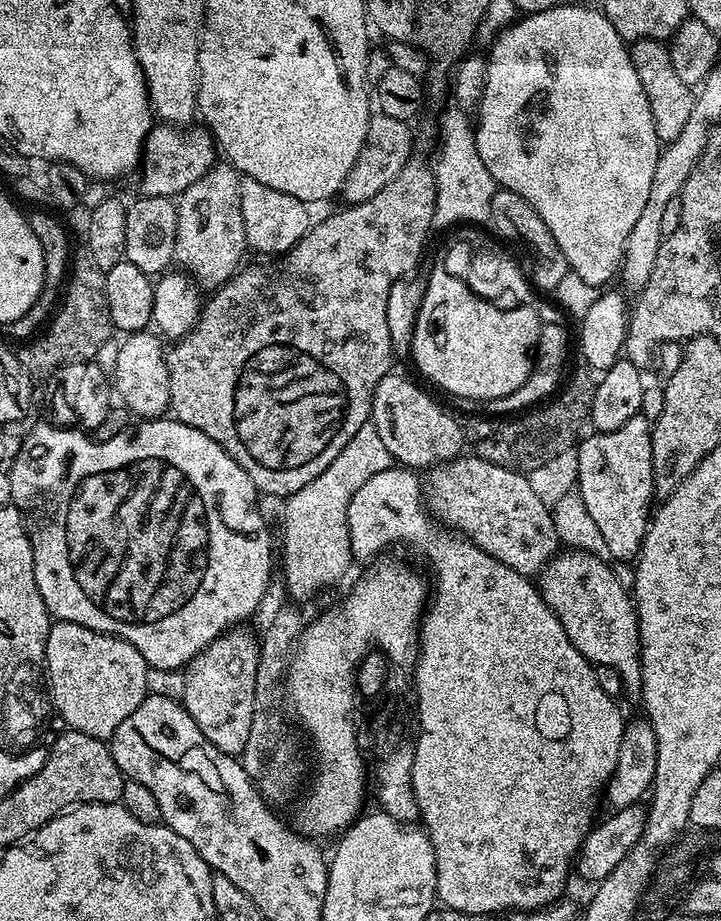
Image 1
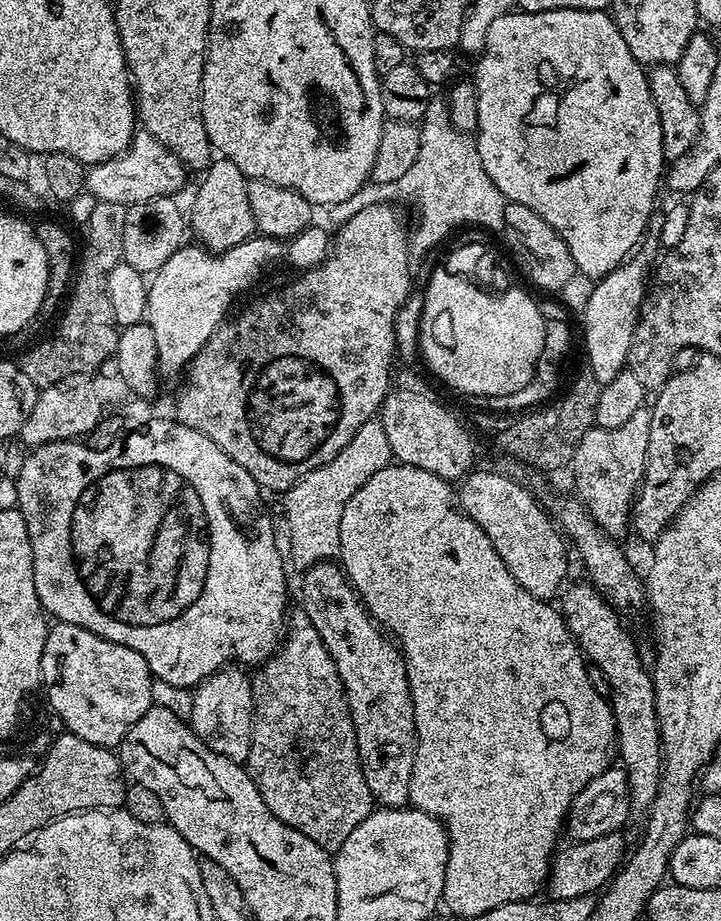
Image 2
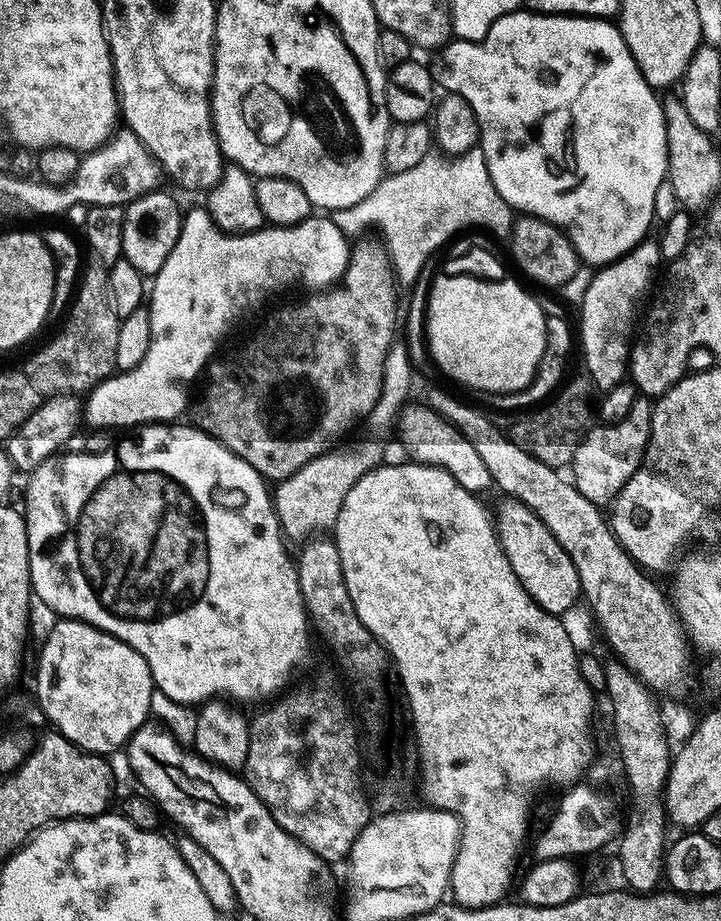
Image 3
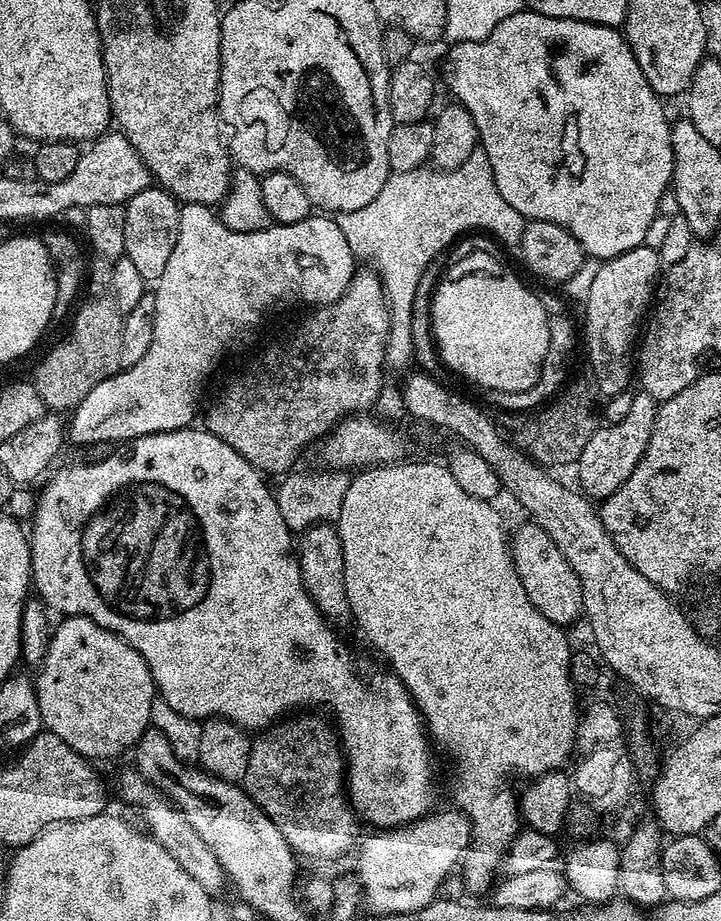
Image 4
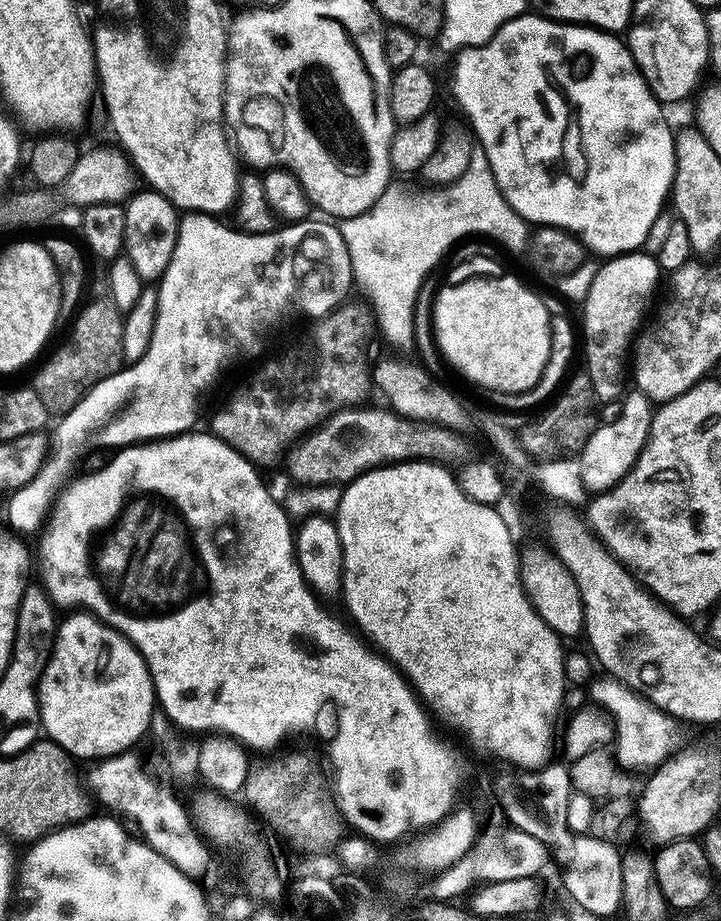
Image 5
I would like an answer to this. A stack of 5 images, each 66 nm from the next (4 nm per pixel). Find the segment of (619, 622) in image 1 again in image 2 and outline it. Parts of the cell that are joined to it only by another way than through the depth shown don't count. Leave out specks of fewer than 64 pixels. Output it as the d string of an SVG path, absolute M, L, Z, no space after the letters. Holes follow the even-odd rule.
M590 582L583 583L565 589L561 595L560 610L585 657L604 672L609 682L609 697L616 724L617 755L628 776L629 819L640 824L647 819L657 797L663 772L660 720L657 718L653 680L646 664L644 668L631 634L620 622L619 611Z

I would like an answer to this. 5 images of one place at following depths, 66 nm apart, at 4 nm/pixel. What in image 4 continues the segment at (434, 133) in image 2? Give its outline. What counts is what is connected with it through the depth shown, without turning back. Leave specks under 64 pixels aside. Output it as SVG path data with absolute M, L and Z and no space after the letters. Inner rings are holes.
M477 146L462 162L462 166L449 170L433 171L433 176L424 176L421 180L412 174L392 174L388 181L378 190L374 202L362 206L362 210L341 212L335 217L335 222L346 234L346 242L350 242L352 255L361 261L369 260L373 264L375 275L383 291L384 299L388 302L388 322L391 325L400 320L396 312L412 312L414 294L418 290L418 282L422 274L433 263L432 259L451 242L455 236L463 232L472 232L481 228L492 236L497 236L504 244L519 245L526 220L521 216L506 198L502 198L502 190L494 182L494 170L490 170L490 158L486 158L483 147Z

